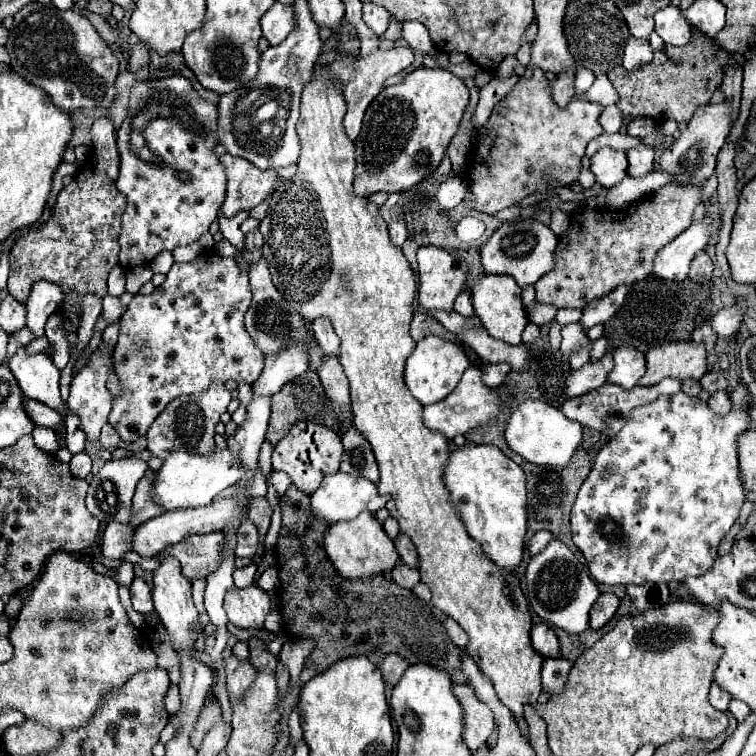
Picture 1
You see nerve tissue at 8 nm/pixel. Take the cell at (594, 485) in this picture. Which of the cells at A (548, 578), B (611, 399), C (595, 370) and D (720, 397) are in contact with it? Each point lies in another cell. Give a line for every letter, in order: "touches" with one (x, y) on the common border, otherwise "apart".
A: touches (591, 576)
B: touches (639, 406)
C: apart
D: touches (716, 413)

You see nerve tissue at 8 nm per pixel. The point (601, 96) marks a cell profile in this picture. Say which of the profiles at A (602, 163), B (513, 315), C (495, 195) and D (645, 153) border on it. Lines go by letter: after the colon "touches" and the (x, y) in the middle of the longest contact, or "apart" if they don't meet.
A: apart
B: apart
C: touches (591, 100)
D: apart

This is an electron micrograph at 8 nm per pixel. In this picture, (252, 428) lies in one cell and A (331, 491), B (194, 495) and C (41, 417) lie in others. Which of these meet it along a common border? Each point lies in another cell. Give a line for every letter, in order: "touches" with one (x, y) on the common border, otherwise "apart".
A: apart
B: touches (239, 457)
C: apart

